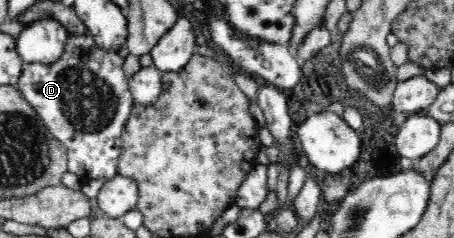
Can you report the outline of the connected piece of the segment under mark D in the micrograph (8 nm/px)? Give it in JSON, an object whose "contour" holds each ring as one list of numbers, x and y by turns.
{"contour":[[68,32,68,39,58,60,52,64,24,62,24,69,18,79,17,90,35,109,51,135,66,147,68,171,80,178,82,184,90,180,105,183,119,175,121,136,134,104,130,79,121,68,123,59,115,50,99,46,89,33]]}

